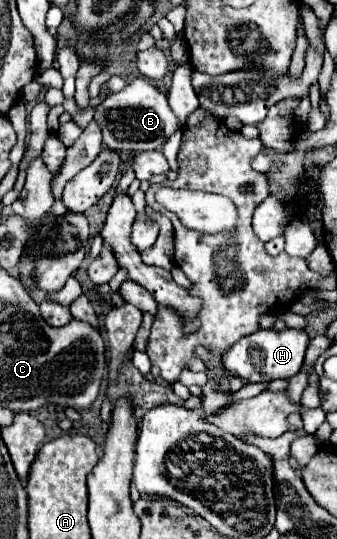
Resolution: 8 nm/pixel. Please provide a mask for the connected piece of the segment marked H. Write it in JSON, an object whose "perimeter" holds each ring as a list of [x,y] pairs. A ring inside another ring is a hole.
{"perimeter":[[[259,329],[259,331],[255,331],[255,335],[247,335],[247,337],[239,339],[239,343],[235,343],[235,347],[231,347],[231,351],[227,351],[227,355],[223,355],[223,365],[231,375],[243,379],[245,383],[289,379],[289,377],[297,375],[299,369],[303,367],[307,345],[309,345],[309,337],[305,331]]]}

